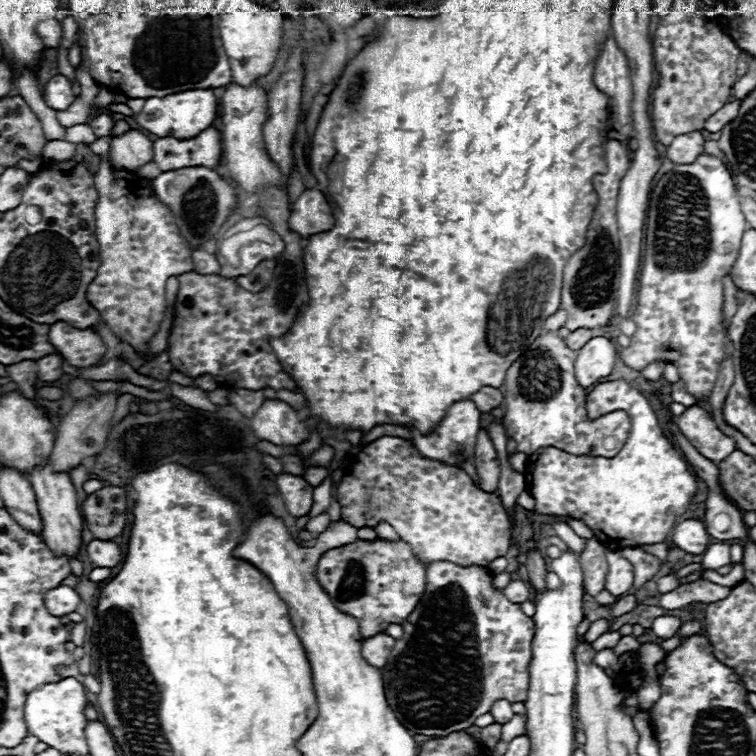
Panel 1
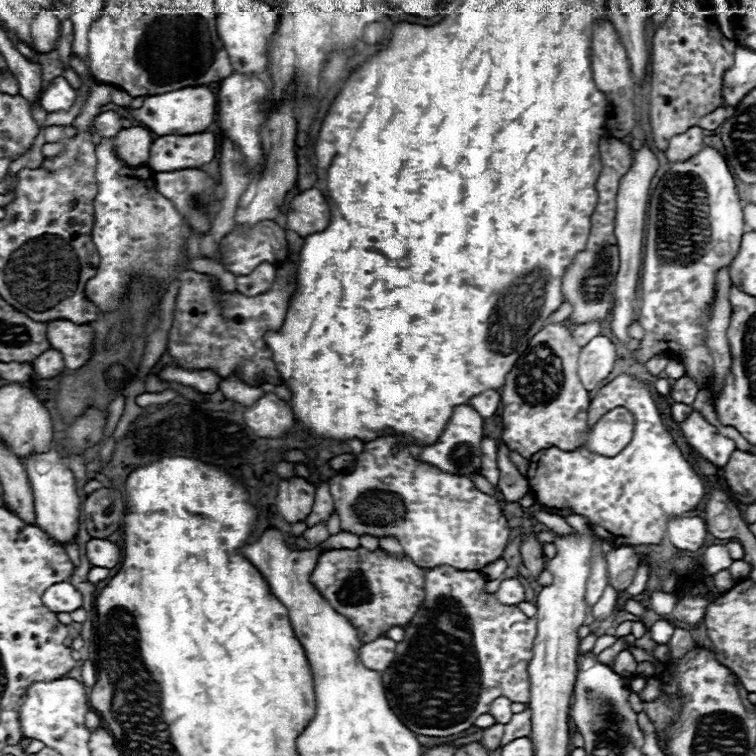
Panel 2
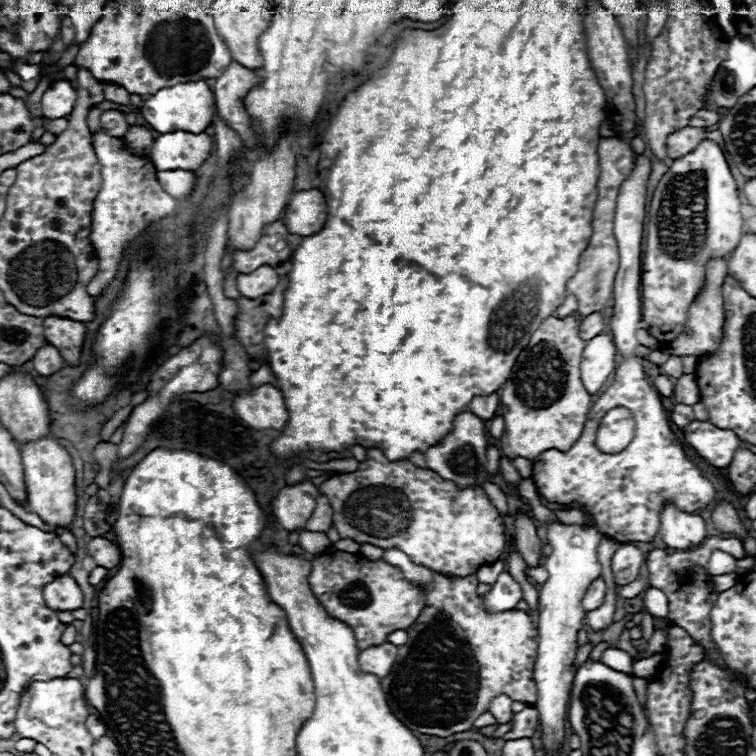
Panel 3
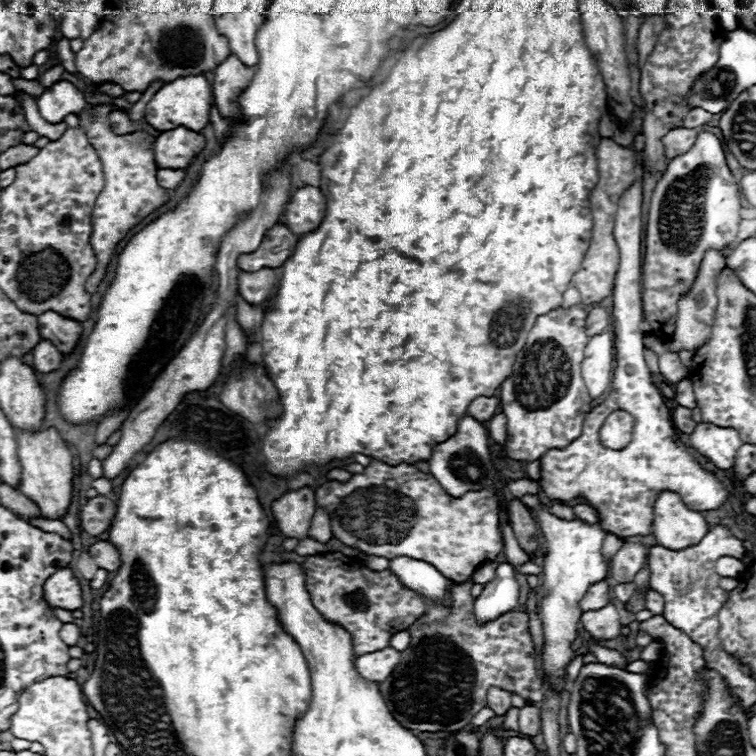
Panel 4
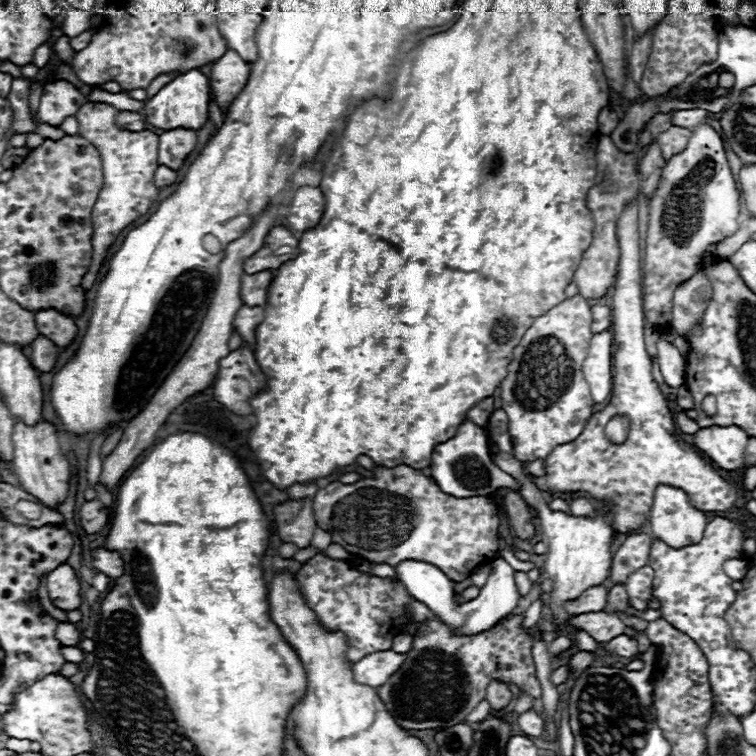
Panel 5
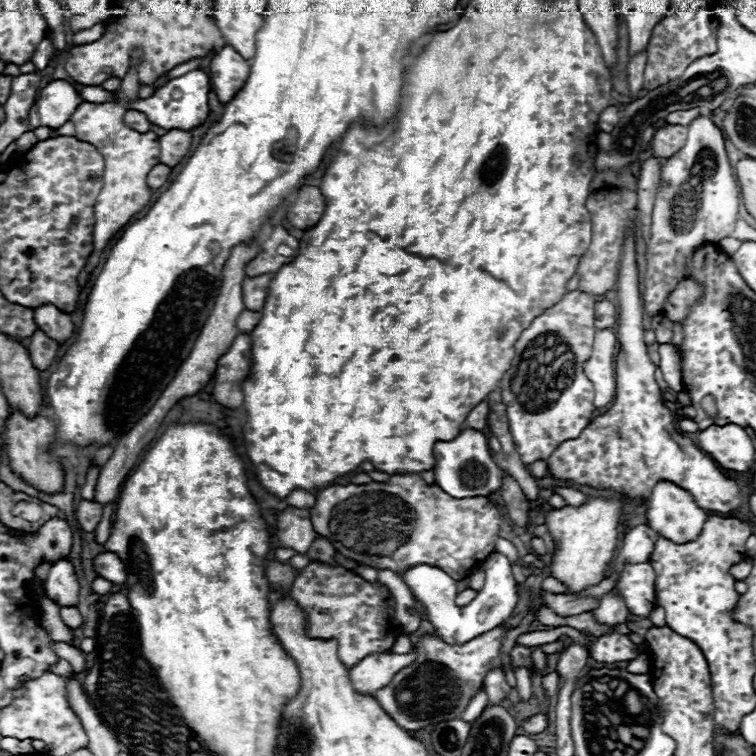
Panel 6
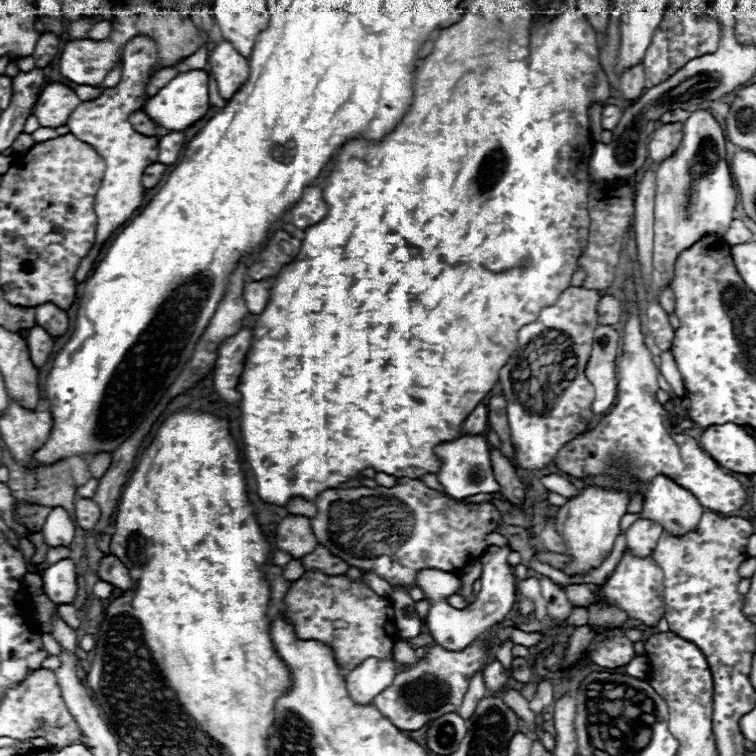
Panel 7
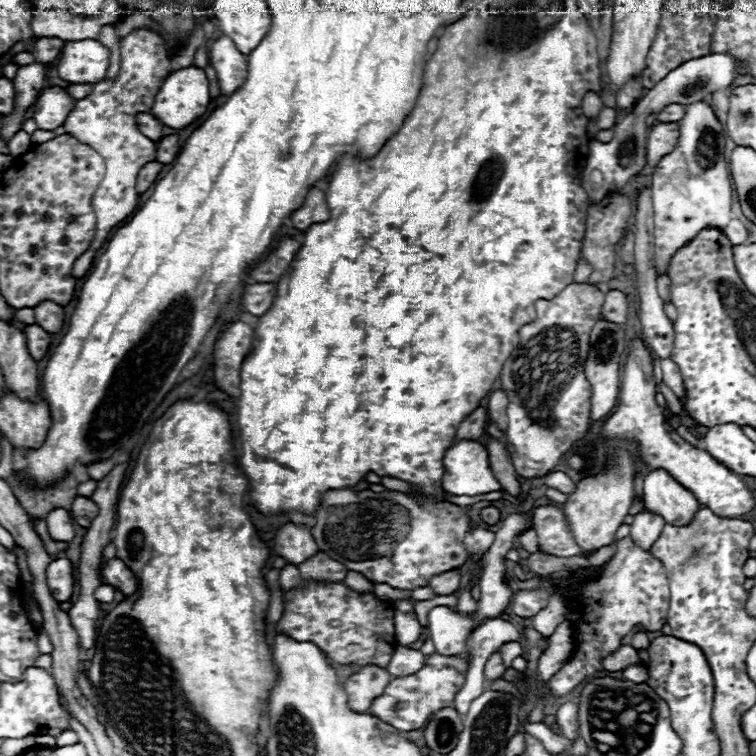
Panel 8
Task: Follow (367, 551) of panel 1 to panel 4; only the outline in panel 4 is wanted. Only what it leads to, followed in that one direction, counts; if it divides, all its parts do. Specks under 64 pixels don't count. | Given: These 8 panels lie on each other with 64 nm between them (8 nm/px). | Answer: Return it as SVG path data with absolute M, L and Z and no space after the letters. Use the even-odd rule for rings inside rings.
M342 554L308 556L302 568L306 574L306 590L310 592L312 606L324 616L324 620L342 626L352 636L354 658L388 648L390 638L396 632L402 632L412 626L428 610L426 600L416 592L408 590L396 574L374 572L366 566L354 564Z

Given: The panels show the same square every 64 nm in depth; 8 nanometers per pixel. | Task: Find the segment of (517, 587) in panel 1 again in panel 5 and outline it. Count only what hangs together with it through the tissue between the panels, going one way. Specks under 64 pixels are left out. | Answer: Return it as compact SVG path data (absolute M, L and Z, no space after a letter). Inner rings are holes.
M494 558L489 565L491 572L488 576L488 582L480 589L478 598L468 602L468 604L456 604L452 580L440 568L436 568L432 564L406 560L406 562L396 566L396 572L400 576L400 582L410 592L410 596L414 596L416 600L424 602L432 610L432 614L438 616L454 634L472 636L472 634L480 634L484 630L490 630L502 618L512 614L512 610L518 606L518 600L520 600L520 594L518 594L516 582L514 582L512 566L504 558Z

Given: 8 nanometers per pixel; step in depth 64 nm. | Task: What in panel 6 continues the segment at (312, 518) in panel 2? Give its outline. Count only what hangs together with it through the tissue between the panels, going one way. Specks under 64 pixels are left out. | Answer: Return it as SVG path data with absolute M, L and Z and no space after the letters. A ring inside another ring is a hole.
M318 536L318 538L314 540L314 544L312 544L312 548L308 550L306 556L310 558L310 562L340 566L340 562L334 560L334 548L332 548L332 544L330 544L326 538L322 538L322 536Z

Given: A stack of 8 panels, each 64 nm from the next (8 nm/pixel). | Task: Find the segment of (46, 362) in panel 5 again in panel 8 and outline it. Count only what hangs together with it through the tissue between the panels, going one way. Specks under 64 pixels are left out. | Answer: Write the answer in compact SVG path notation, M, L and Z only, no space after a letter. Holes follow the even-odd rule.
M30 324L30 326L24 326L24 336L26 336L26 346L28 346L28 352L34 360L40 360L46 356L48 348L50 348L50 334L40 328L38 324Z

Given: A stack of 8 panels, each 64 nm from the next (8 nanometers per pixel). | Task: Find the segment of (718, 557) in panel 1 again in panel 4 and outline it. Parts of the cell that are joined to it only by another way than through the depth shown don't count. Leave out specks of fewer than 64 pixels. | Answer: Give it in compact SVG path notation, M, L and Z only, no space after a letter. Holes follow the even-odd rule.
M724 556L722 560L718 560L716 564L716 572L720 576L728 576L728 578L740 578L746 572L746 566L742 564L742 560L732 558L732 556Z

